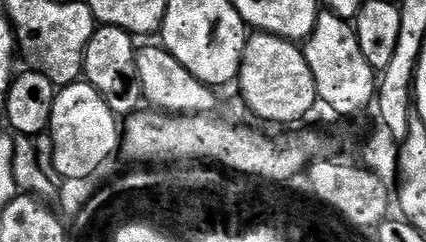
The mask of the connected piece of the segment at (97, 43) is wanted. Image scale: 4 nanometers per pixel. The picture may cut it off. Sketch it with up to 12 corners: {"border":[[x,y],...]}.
{"border":[[97,27],[83,79],[117,118],[145,103],[131,32]]}

